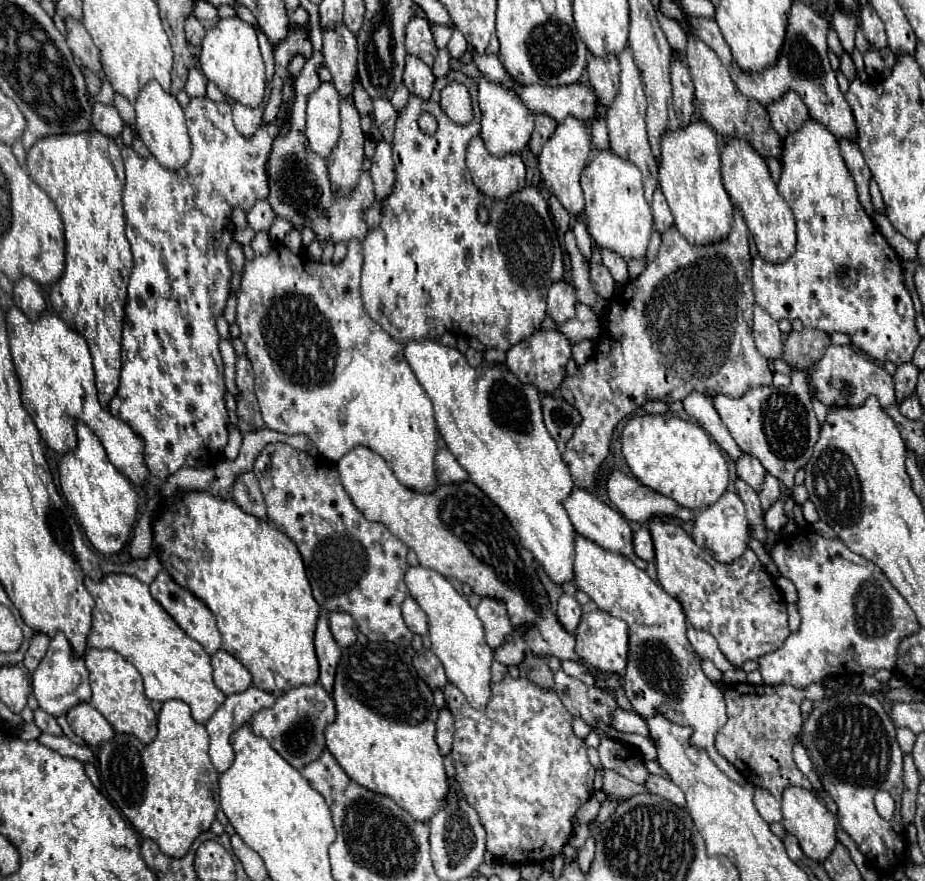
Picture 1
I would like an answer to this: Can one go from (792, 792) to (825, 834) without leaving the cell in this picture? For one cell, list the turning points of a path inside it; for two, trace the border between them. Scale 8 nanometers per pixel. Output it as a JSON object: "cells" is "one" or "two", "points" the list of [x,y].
{"cells":"one","points":[[804,809],[813,825],[824,836]]}

